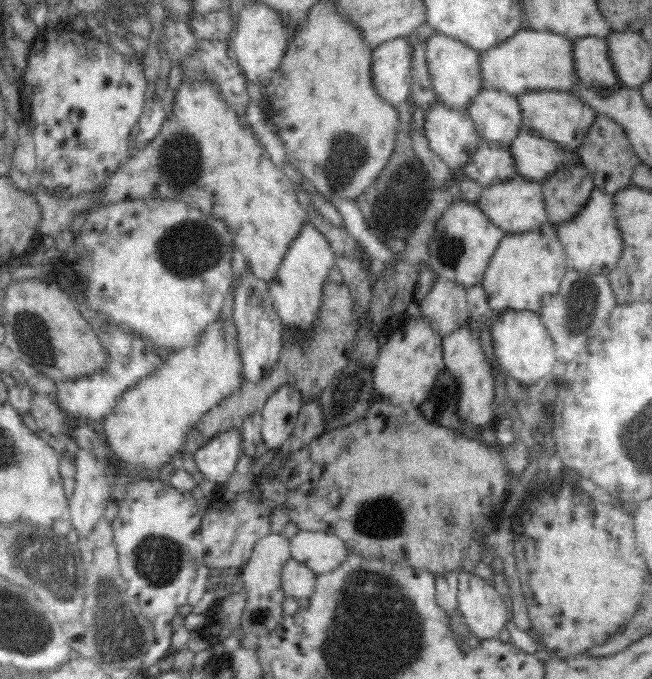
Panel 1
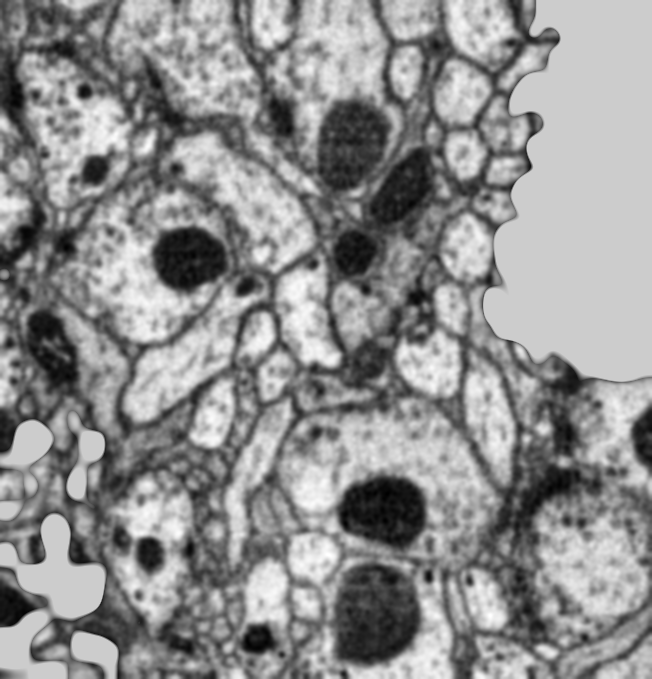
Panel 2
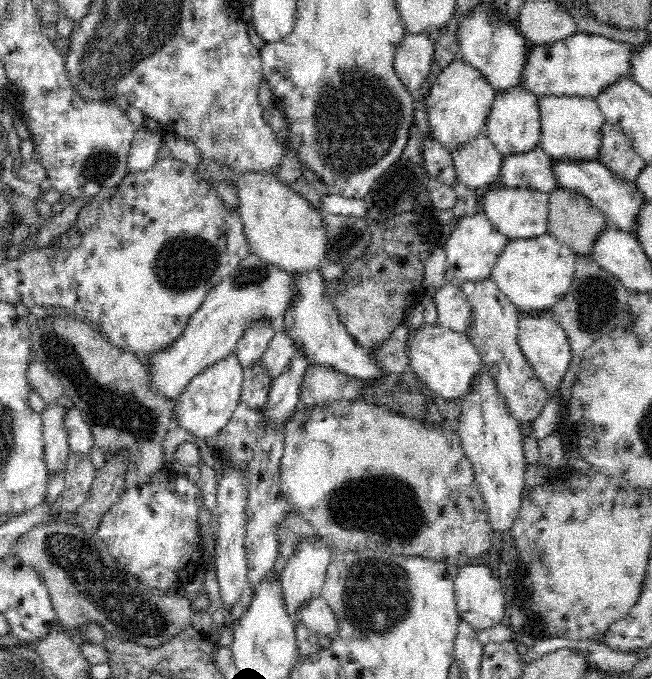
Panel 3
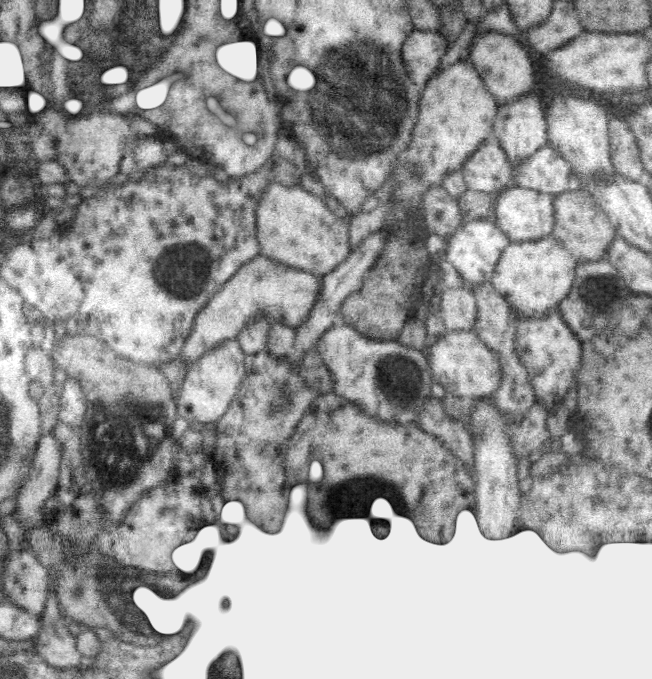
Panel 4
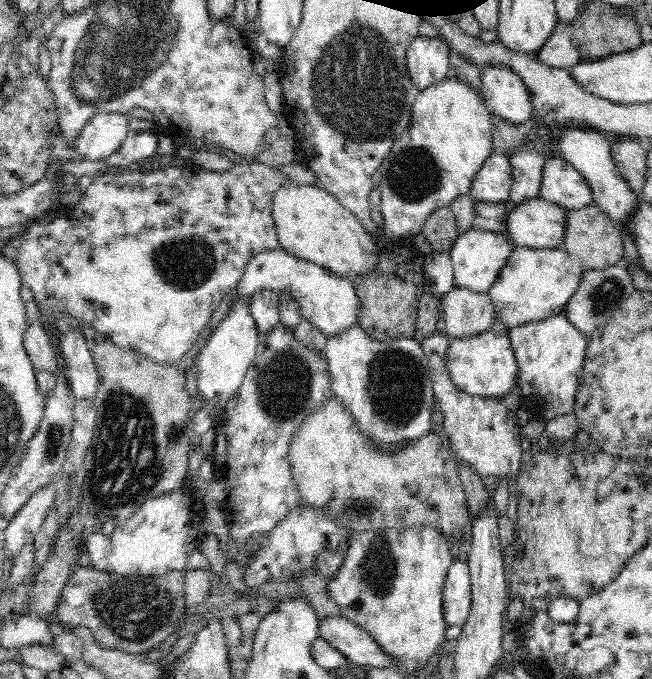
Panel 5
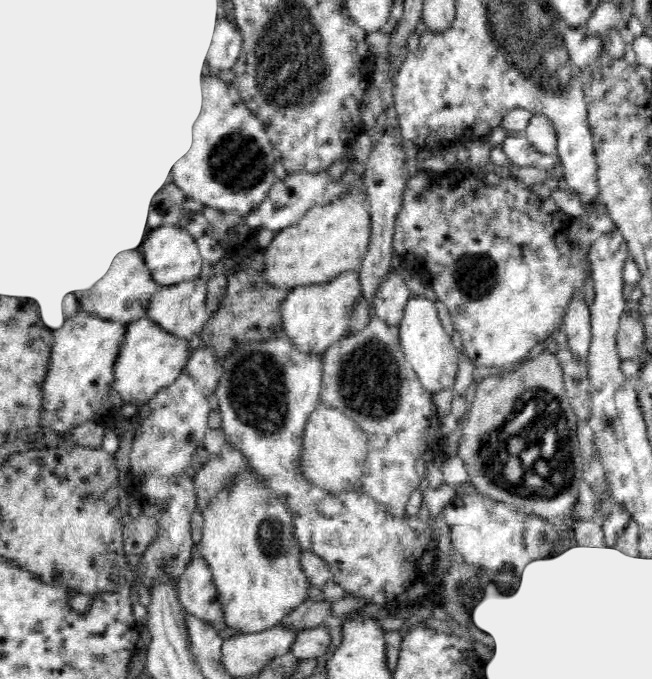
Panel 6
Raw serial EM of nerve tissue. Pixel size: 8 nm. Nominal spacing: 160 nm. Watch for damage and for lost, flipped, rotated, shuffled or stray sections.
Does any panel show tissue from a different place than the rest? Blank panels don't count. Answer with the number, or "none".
none

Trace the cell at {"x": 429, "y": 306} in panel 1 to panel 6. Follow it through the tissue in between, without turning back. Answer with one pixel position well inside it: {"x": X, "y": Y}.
{"x": 180, "y": 310}

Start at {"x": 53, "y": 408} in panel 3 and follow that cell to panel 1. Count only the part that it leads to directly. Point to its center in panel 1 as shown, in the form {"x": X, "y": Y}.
{"x": 83, "y": 402}

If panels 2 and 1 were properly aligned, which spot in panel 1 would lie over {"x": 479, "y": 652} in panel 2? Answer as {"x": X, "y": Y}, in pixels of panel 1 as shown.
{"x": 475, "y": 657}

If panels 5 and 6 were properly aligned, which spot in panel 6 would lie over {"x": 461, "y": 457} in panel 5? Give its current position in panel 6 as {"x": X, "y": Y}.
{"x": 185, "y": 454}

